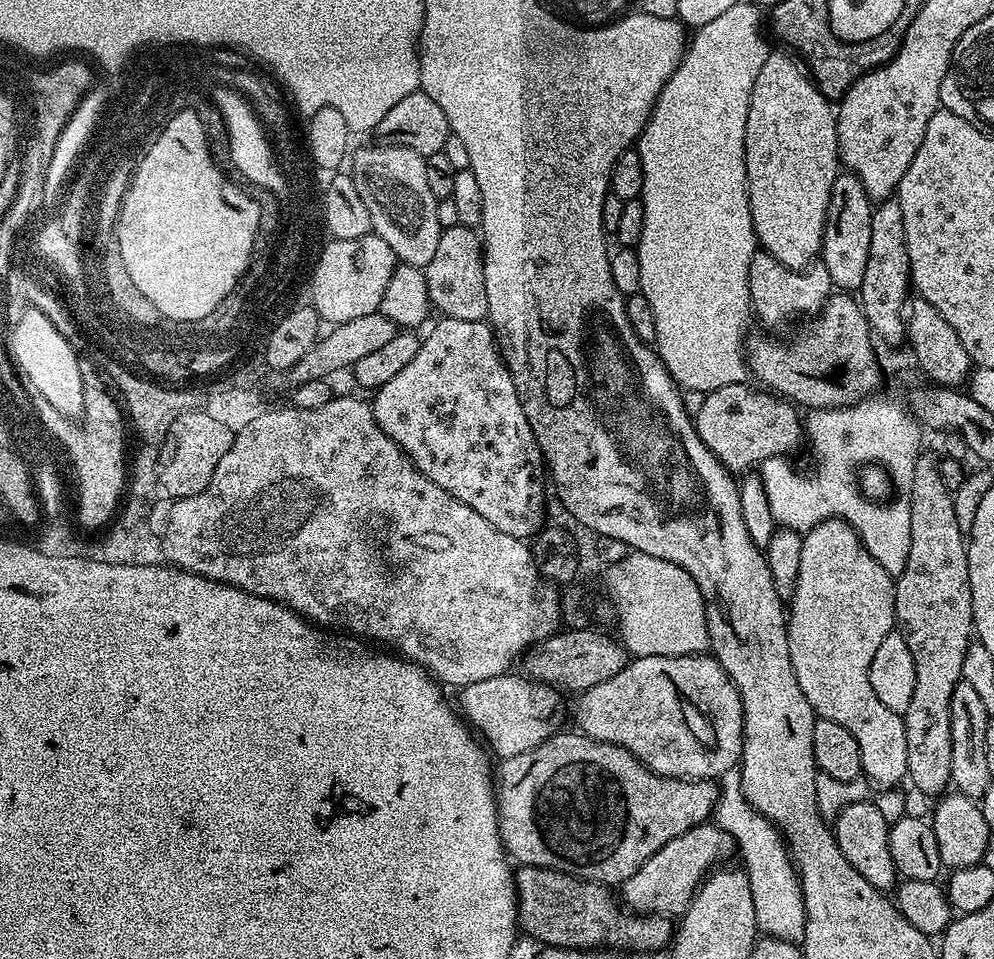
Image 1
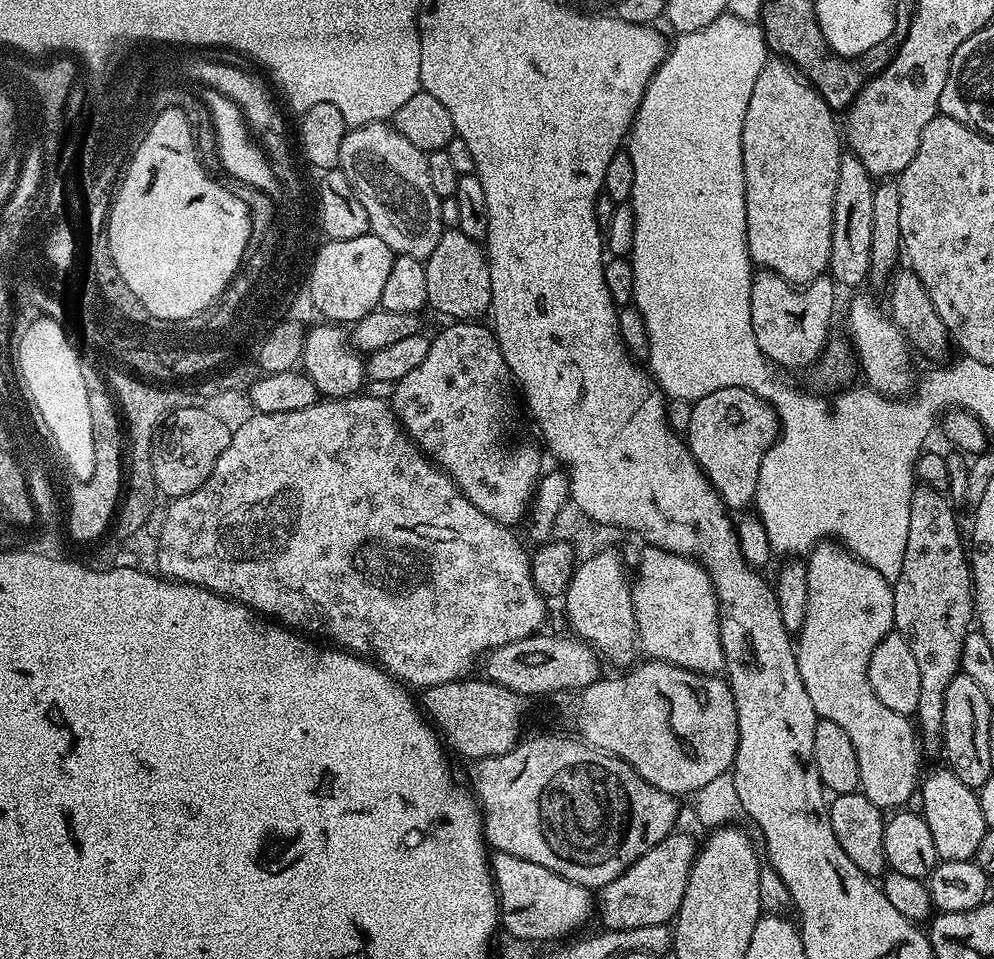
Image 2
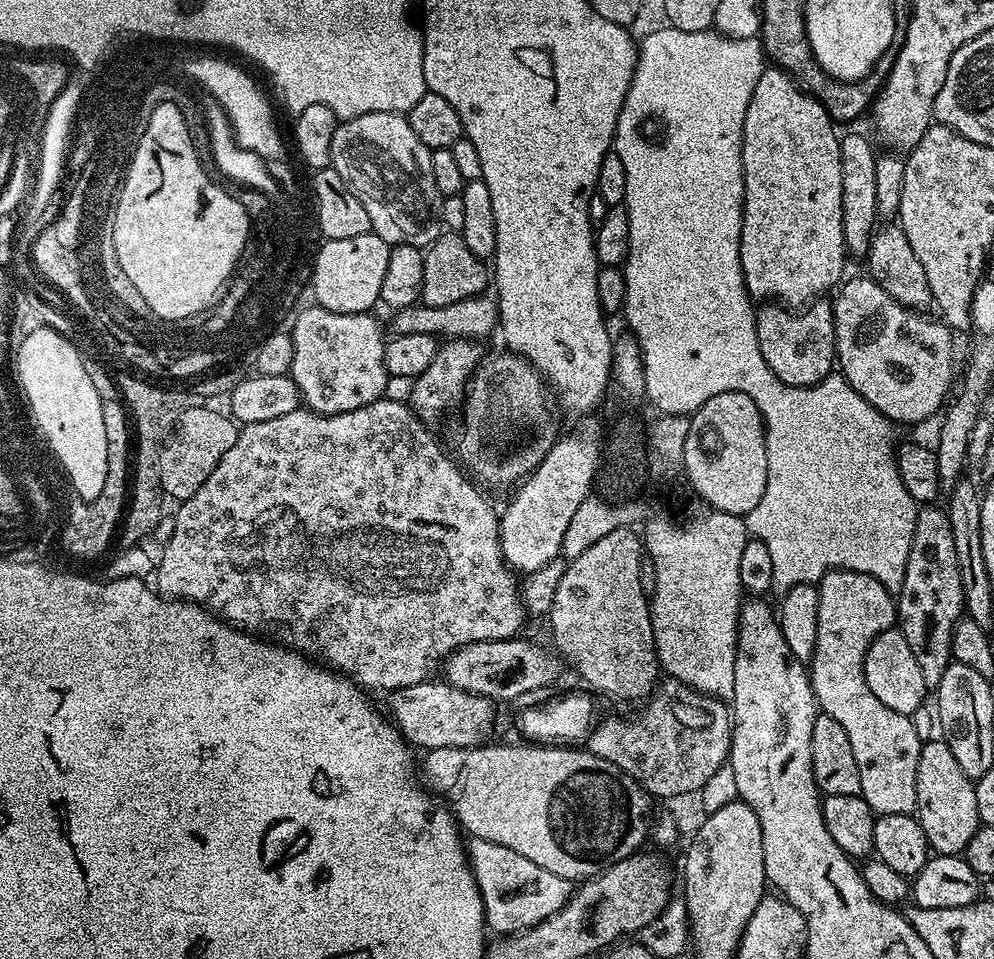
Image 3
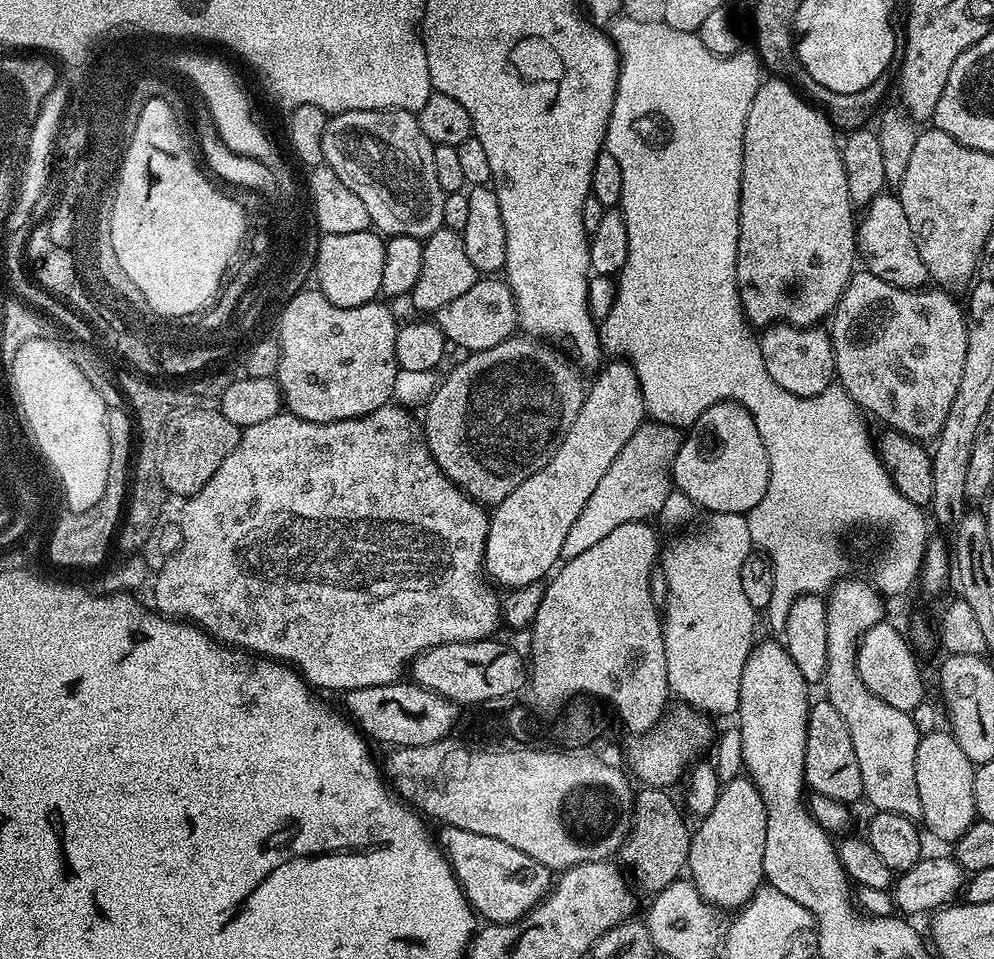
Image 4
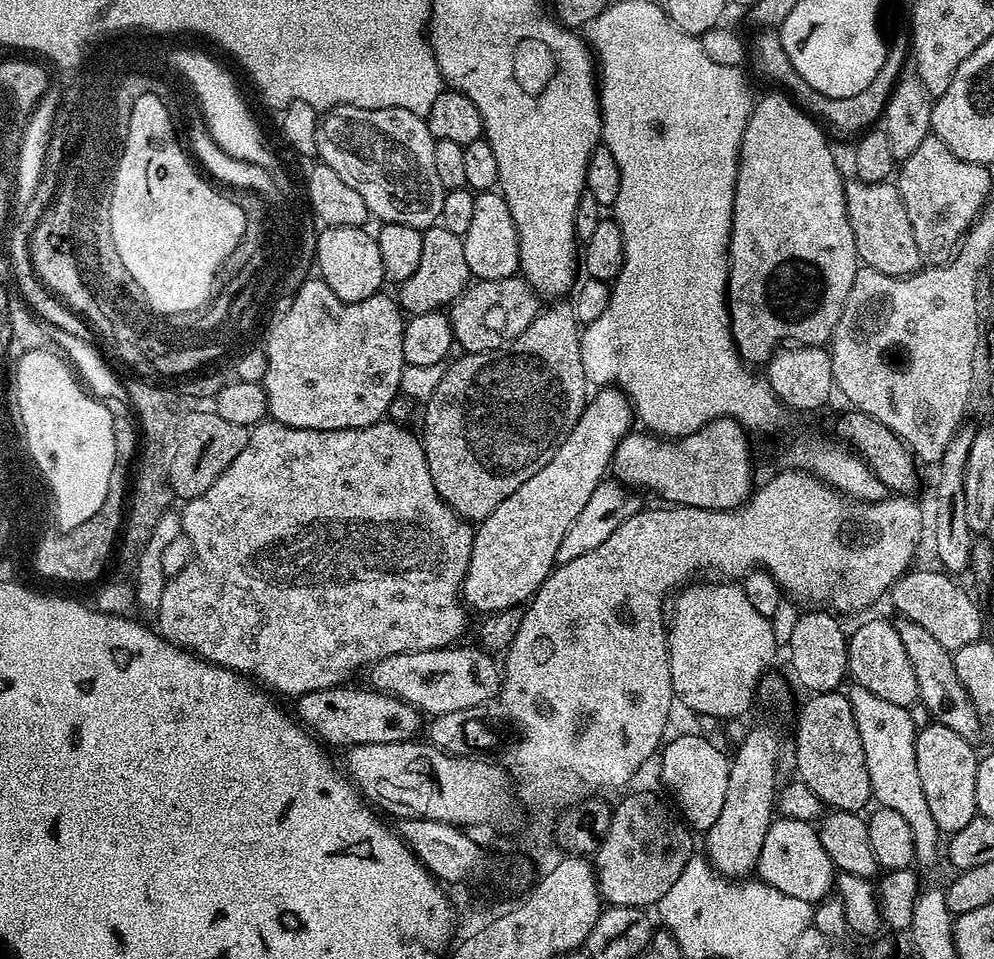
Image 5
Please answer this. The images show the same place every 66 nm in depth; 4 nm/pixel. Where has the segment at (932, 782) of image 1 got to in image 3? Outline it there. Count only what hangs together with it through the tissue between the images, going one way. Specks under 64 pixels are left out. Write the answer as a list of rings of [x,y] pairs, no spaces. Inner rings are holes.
[[[924,506],[916,513],[914,522],[914,542],[910,542],[910,558],[906,560],[906,578],[902,580],[898,595],[895,597],[896,618],[901,634],[910,645],[918,666],[922,666],[922,678],[929,686],[934,686],[946,674],[952,658],[952,635],[956,624],[965,615],[962,574],[959,572],[957,551],[950,518],[943,507]]]

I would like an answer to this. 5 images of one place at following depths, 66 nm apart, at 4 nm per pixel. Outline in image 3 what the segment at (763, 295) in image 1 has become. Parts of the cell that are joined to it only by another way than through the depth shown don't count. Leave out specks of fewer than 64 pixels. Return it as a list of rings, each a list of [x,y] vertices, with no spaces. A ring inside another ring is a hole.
[[[827,299],[813,300],[803,310],[793,310],[776,302],[768,302],[757,311],[756,333],[766,366],[782,382],[799,388],[811,388],[833,375],[836,360],[836,331],[832,305]]]

